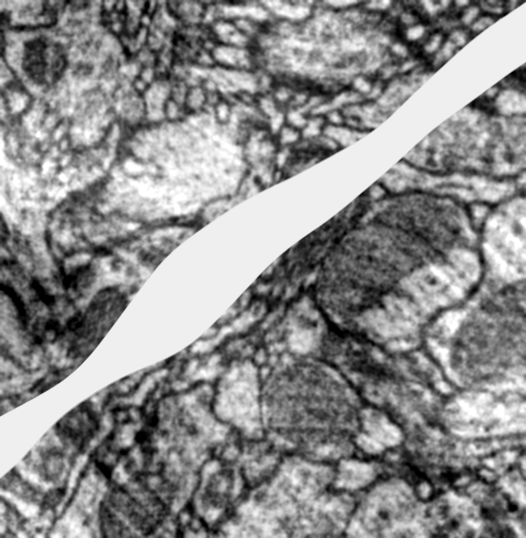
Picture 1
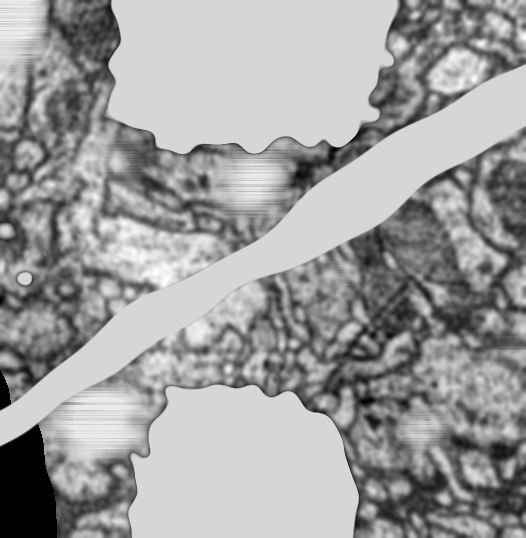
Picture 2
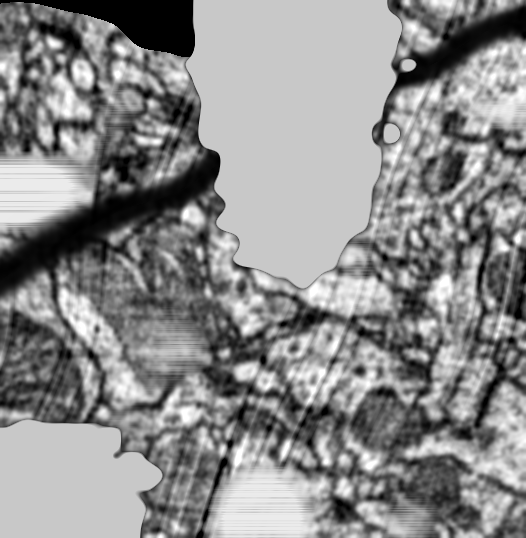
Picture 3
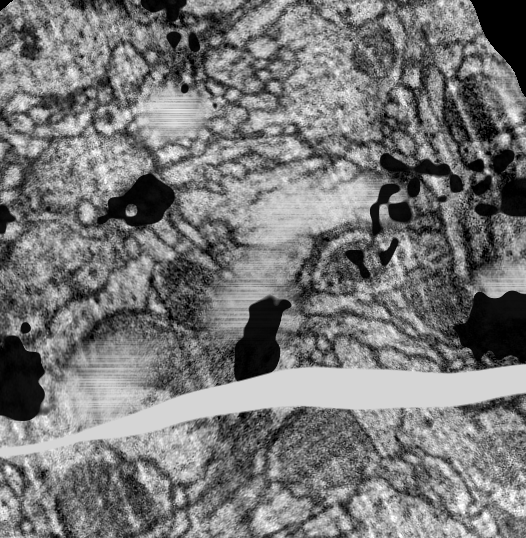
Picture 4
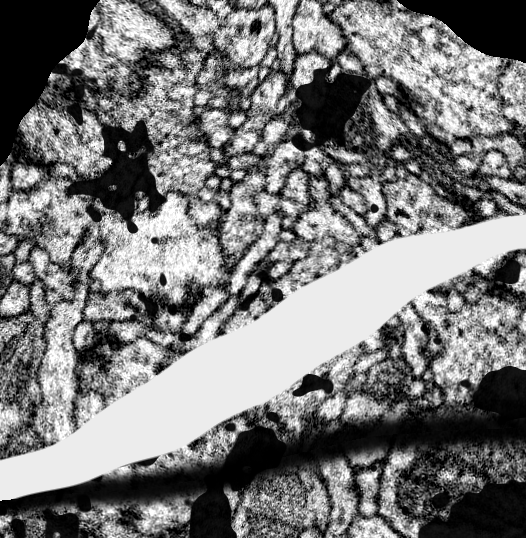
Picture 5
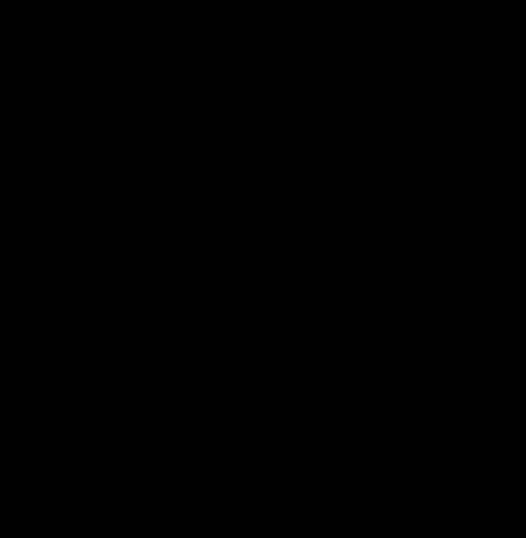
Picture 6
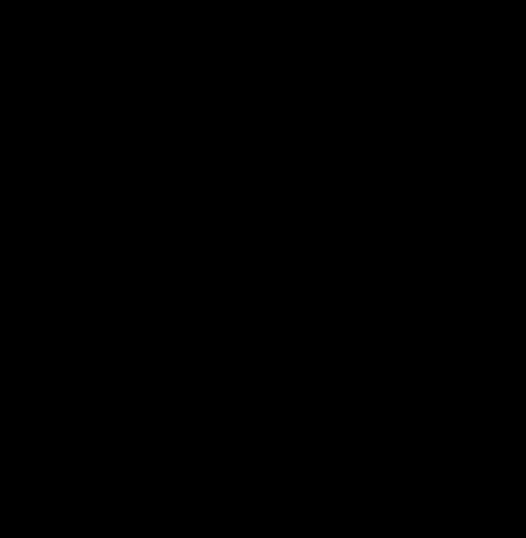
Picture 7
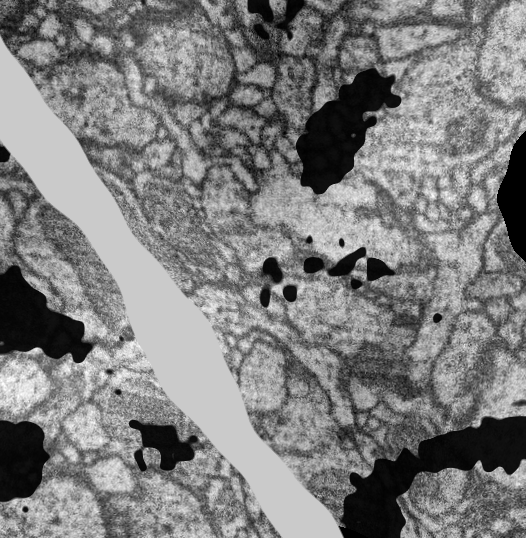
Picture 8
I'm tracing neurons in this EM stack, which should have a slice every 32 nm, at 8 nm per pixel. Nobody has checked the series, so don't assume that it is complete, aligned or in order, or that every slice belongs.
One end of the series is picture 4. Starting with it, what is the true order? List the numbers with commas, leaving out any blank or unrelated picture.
4, 1, 3, 8, 2, 5

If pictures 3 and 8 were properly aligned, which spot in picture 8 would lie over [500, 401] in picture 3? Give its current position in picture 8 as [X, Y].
[487, 364]

